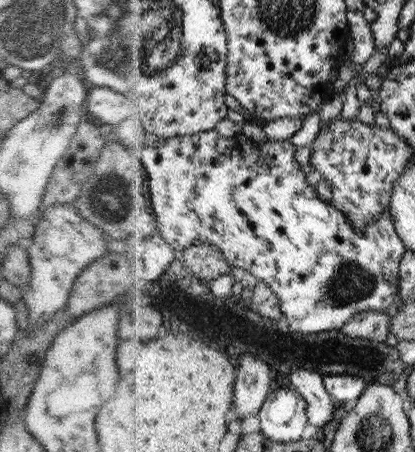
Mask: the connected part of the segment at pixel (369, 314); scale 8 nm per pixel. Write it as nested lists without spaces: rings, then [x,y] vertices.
[[[367,311],[355,315],[344,328],[351,336],[383,342],[390,334],[391,321],[386,312]]]

